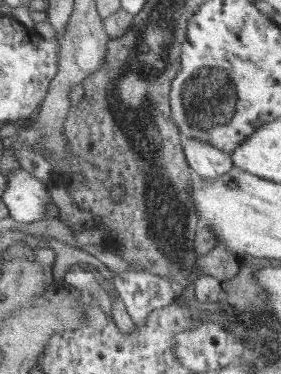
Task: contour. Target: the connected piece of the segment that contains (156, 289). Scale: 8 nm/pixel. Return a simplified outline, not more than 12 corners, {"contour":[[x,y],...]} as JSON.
{"contour":[[141,268],[114,273],[132,321],[180,300],[179,289]]}

